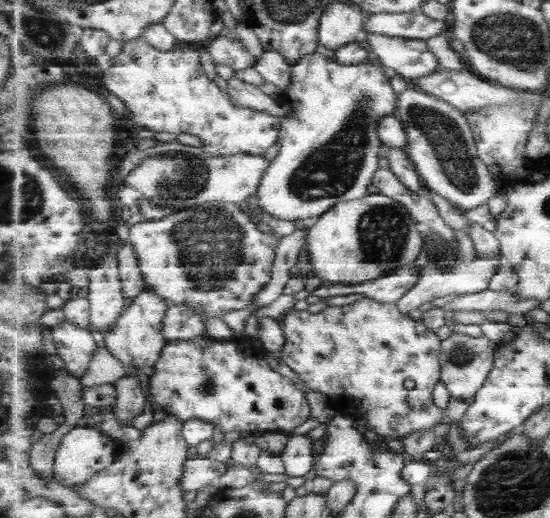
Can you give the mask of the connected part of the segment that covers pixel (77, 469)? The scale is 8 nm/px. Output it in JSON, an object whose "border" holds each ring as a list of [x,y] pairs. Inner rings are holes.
{"border":[[[80,424],[65,434],[54,461],[54,477],[67,487],[85,483],[115,463],[113,439],[97,428]]]}

